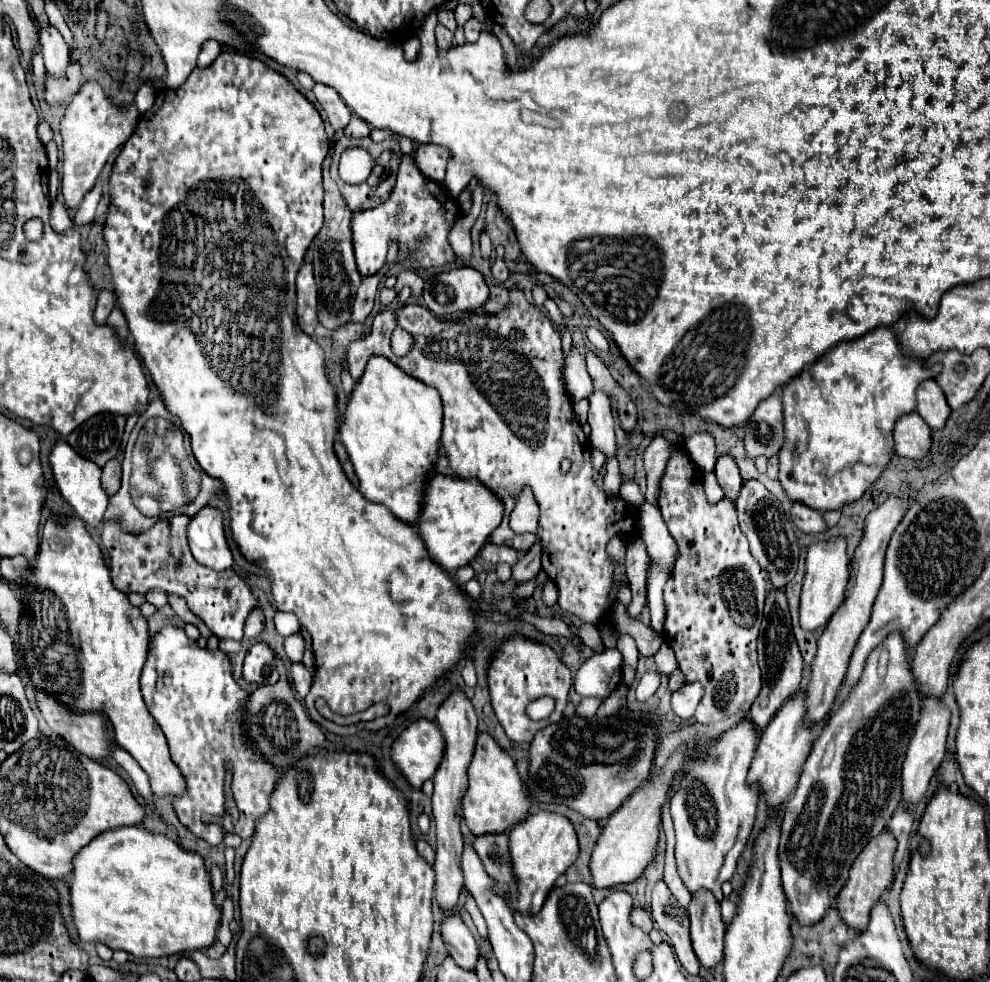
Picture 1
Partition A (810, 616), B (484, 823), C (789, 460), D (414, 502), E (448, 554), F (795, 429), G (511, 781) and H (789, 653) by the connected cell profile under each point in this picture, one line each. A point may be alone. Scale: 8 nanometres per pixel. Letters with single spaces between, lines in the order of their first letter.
A
B G
C F
D
E
H

